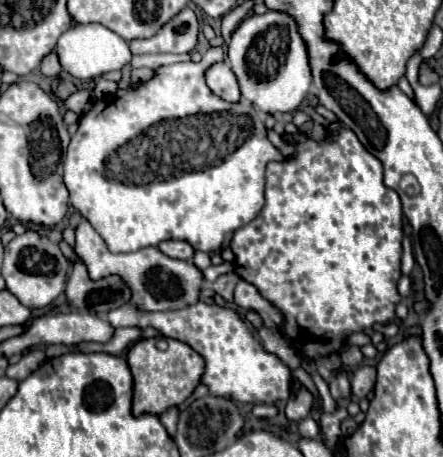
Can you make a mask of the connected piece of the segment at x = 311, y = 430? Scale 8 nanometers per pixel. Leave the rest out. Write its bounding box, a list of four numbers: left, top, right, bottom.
[299,416,319,438]

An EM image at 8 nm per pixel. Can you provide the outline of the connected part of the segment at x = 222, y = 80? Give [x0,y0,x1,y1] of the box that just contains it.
[205,62,241,102]

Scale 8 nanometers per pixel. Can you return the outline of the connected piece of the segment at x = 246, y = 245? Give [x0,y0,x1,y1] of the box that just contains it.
[231,124,403,358]

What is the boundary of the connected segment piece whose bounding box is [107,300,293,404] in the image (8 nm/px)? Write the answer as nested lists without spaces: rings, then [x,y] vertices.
[[[197,300],[195,304],[181,310],[147,312],[139,306],[129,304],[127,308],[115,308],[115,312],[109,312],[107,320],[115,328],[153,326],[165,338],[175,338],[189,344],[205,360],[205,372],[201,384],[209,388],[211,396],[231,398],[235,402],[265,402],[265,404],[277,400],[289,400],[291,396],[293,380],[289,366],[283,364],[279,356],[263,348],[253,326],[239,314],[239,310],[231,306],[205,304],[203,300]]]

